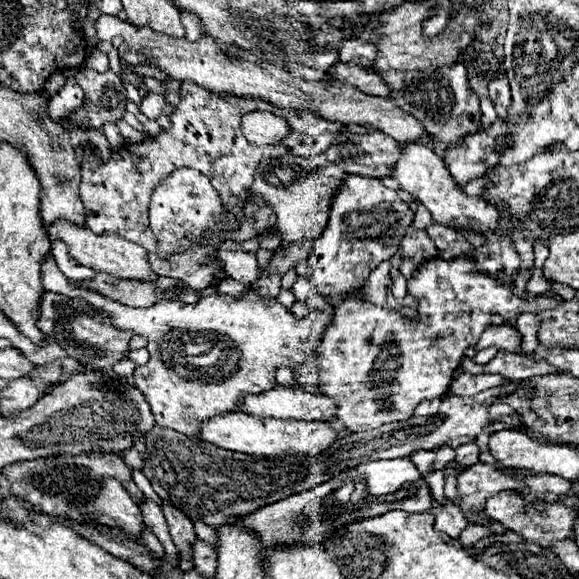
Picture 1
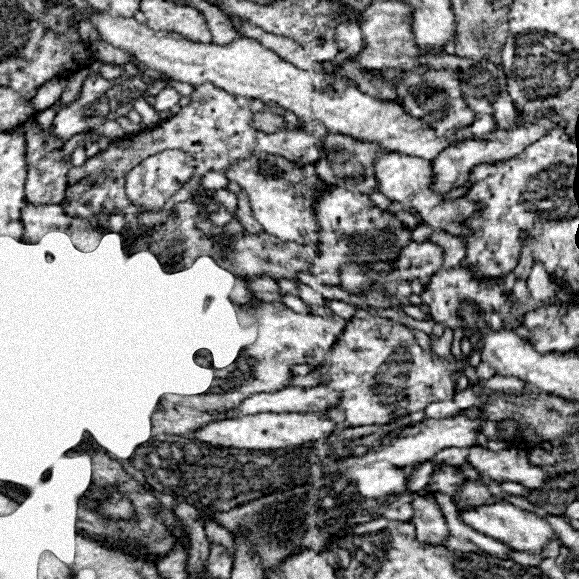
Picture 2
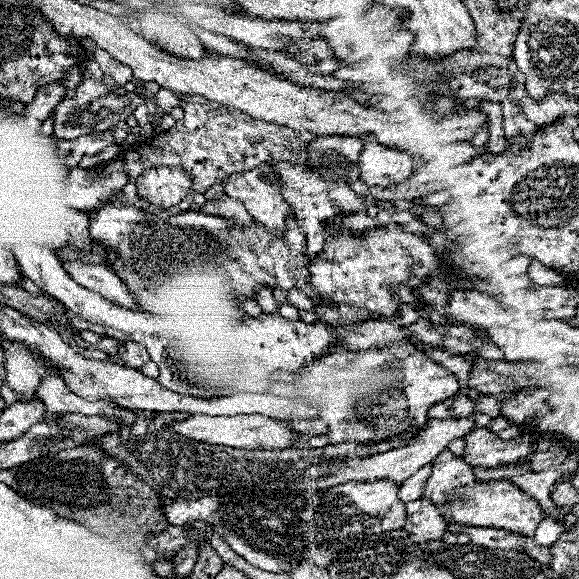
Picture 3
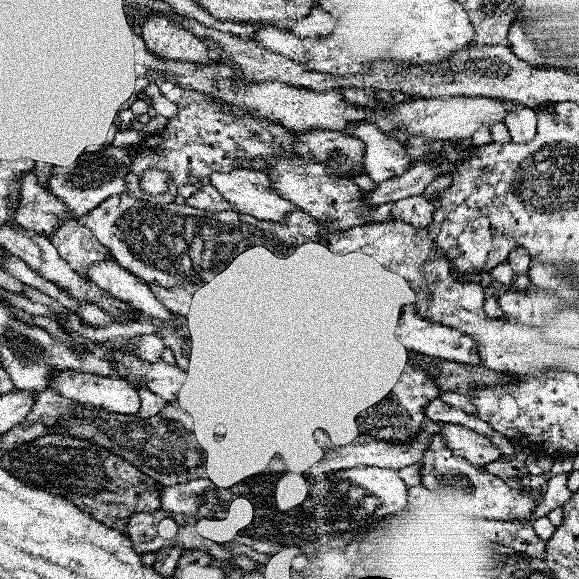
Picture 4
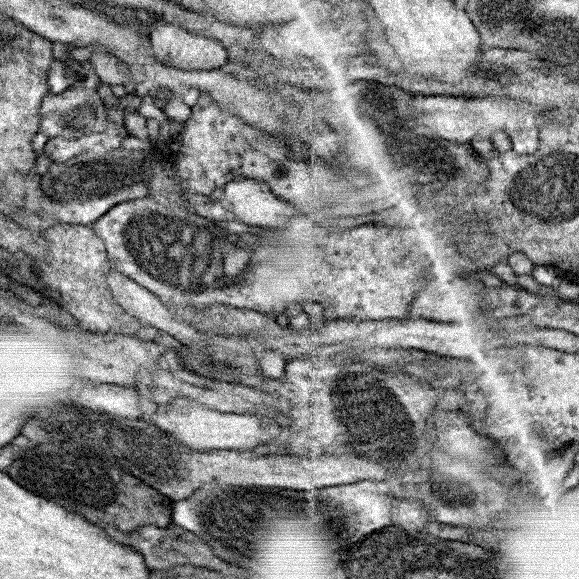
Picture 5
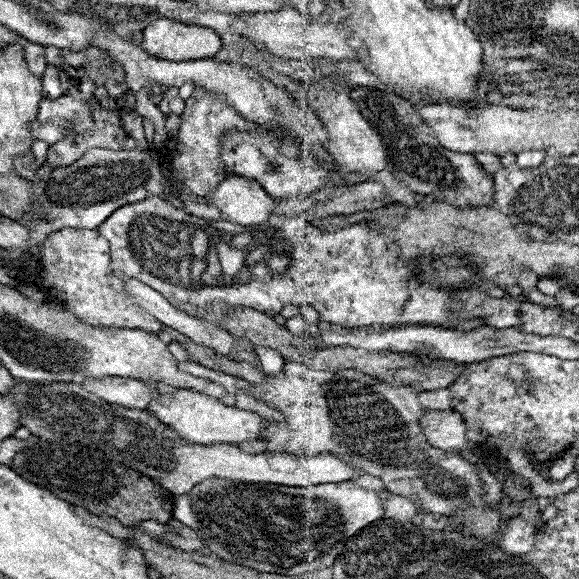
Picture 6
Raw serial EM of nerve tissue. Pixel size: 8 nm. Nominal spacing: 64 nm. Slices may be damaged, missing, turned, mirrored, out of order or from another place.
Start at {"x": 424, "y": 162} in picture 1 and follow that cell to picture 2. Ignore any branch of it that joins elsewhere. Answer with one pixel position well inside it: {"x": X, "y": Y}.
{"x": 405, "y": 180}

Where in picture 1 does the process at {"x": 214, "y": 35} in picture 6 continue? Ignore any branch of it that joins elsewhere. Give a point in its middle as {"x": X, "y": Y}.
{"x": 142, "y": 7}

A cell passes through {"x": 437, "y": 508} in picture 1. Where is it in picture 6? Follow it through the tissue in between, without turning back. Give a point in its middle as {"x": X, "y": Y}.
{"x": 399, "y": 509}

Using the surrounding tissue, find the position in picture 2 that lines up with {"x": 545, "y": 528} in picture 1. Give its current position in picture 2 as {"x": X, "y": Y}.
{"x": 541, "y": 550}

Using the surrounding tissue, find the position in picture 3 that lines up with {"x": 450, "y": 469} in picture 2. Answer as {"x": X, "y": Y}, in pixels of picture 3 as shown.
{"x": 453, "y": 467}

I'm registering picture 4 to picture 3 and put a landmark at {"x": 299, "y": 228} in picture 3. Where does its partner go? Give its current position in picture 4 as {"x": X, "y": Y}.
{"x": 310, "y": 233}

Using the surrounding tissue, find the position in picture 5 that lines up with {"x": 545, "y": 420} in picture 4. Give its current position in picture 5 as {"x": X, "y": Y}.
{"x": 547, "y": 406}

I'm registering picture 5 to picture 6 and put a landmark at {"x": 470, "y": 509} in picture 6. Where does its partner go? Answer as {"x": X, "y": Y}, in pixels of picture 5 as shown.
{"x": 476, "y": 518}

